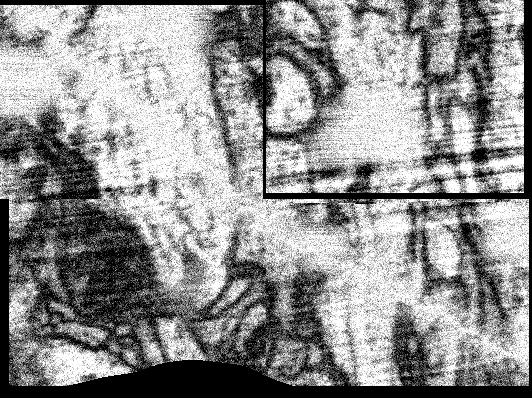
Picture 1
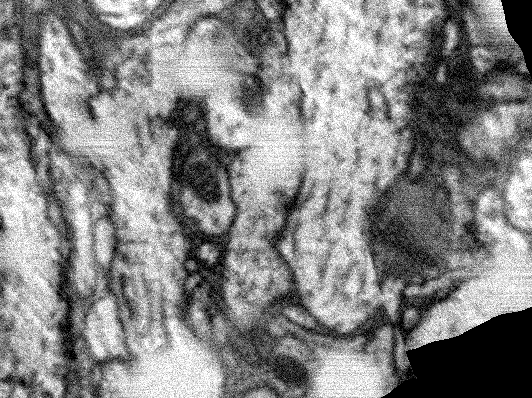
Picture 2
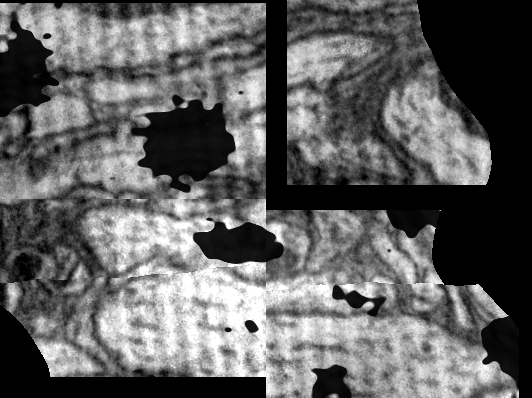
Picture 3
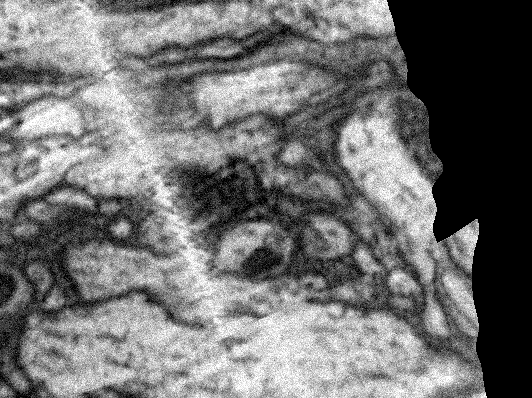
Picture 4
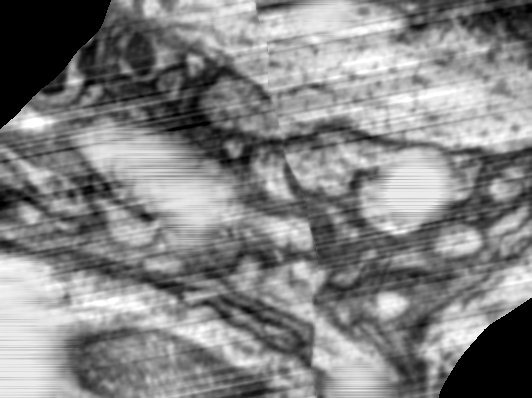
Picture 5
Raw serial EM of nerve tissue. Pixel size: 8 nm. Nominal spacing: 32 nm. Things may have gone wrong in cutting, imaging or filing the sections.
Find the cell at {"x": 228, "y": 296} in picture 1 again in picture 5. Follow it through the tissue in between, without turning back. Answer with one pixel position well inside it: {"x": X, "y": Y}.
{"x": 196, "y": 63}

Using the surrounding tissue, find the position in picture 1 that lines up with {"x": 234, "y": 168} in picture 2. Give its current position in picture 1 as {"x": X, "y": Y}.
{"x": 301, "y": 146}

